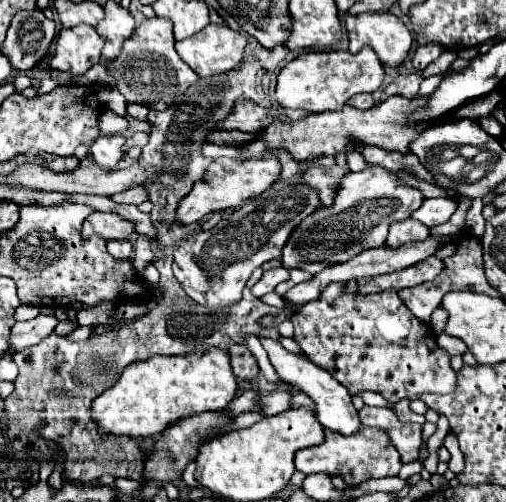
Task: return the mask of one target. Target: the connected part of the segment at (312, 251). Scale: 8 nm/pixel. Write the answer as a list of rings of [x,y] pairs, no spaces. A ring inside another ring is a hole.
[[[382,167],[350,173],[342,179],[342,185],[336,193],[336,203],[328,209],[320,207],[294,229],[282,249],[282,265],[286,269],[320,273],[324,267],[348,261],[364,249],[380,247],[386,243],[390,223],[408,219],[412,211],[422,205],[422,201],[424,195],[418,189],[398,183],[394,173]]]

